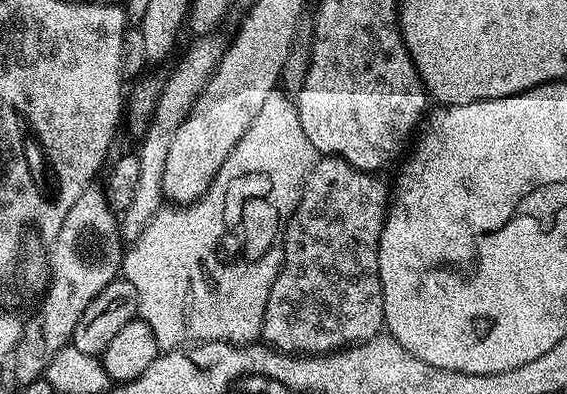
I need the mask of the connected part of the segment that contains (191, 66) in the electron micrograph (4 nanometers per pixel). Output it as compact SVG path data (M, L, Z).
M212 32L194 39L195 43L188 48L183 59L176 66L171 76L162 83L157 100L157 108L147 125L147 131L138 143L137 153L141 164L141 173L137 179L137 192L133 195L133 204L121 214L121 234L124 239L134 240L141 236L141 232L153 220L153 216L164 205L163 181L165 180L165 164L169 157L169 148L177 137L181 124L185 124L185 116L193 108L193 104L201 96L205 84L215 74L220 60L223 59L225 38L222 33Z

